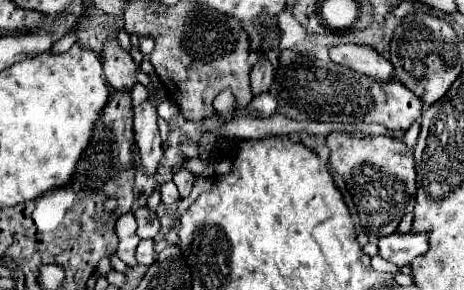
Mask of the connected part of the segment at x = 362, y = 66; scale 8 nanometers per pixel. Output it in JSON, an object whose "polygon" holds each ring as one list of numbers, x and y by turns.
{"polygon":[[335,45,329,49,329,57,331,61,347,65,377,81,387,81,393,77,391,63,369,45]]}

